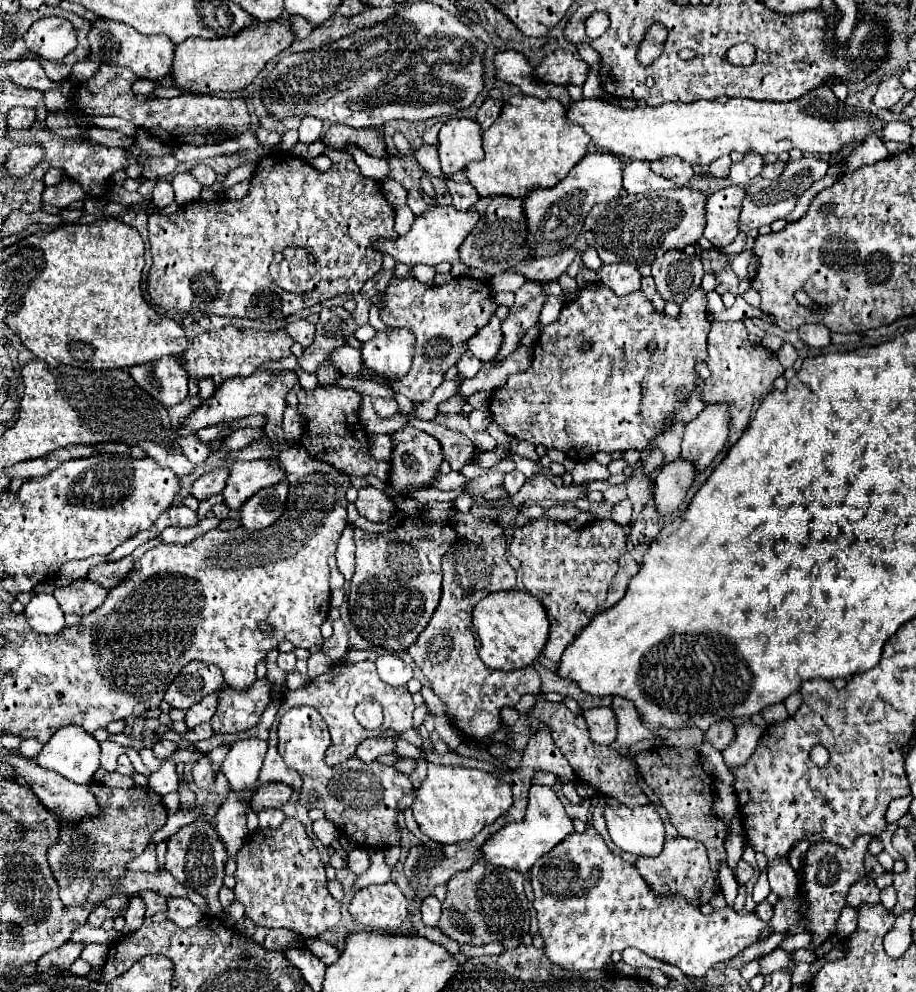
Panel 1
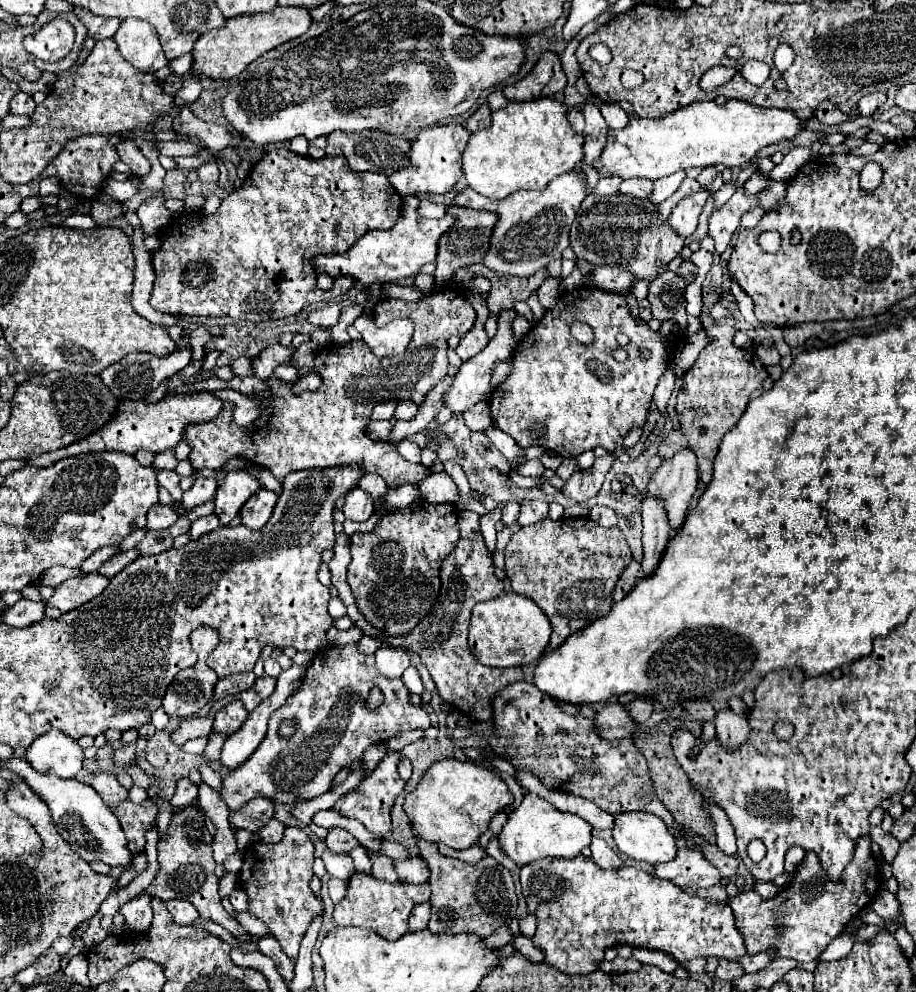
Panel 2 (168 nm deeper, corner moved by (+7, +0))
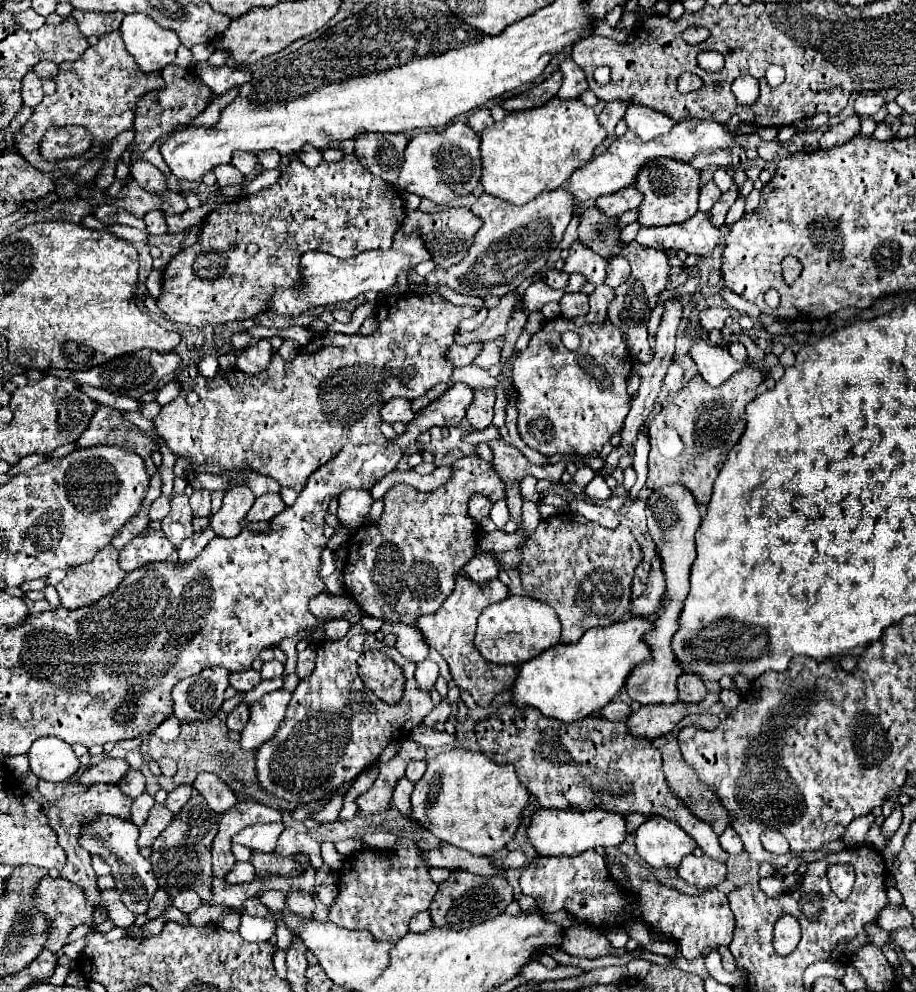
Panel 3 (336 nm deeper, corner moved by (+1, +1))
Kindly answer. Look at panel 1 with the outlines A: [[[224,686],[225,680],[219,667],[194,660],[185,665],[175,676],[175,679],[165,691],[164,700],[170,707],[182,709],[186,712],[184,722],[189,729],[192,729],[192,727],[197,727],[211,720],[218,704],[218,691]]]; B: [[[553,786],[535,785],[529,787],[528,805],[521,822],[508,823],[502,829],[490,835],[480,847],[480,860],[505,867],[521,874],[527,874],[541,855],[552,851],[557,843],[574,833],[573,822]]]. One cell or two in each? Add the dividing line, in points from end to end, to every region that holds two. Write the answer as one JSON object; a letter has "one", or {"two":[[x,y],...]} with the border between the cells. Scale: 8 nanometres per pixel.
{"A":{"two":[[217,692],[207,694],[185,711]]},"B":"one"}

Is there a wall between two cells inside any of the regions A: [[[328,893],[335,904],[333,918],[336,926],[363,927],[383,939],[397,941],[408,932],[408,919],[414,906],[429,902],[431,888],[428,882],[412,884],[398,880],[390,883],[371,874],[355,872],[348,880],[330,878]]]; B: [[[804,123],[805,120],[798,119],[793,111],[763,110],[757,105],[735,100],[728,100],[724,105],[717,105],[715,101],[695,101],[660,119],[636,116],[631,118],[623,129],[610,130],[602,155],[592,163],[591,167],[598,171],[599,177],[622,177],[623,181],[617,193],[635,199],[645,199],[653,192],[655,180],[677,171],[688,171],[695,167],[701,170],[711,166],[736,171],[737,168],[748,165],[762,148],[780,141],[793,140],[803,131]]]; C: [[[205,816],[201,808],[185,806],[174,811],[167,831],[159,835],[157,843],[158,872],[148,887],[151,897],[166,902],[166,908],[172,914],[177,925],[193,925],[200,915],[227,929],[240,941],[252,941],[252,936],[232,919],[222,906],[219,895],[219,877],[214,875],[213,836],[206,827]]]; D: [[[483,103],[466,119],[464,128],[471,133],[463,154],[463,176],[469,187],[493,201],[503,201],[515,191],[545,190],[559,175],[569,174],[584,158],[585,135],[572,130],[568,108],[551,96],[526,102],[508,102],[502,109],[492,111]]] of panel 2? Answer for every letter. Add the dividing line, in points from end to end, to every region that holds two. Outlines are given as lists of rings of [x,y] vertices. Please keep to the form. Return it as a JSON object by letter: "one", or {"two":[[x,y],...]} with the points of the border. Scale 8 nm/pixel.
{"A":{"two":[[347,880],[345,893],[334,903]]},"B":{"two":[[623,180],[632,177],[654,180]]},"C":{"two":[[166,902],[172,898],[185,898],[199,914]]},"D":{"two":[[492,113],[490,115],[491,122],[488,126],[471,133]]}}

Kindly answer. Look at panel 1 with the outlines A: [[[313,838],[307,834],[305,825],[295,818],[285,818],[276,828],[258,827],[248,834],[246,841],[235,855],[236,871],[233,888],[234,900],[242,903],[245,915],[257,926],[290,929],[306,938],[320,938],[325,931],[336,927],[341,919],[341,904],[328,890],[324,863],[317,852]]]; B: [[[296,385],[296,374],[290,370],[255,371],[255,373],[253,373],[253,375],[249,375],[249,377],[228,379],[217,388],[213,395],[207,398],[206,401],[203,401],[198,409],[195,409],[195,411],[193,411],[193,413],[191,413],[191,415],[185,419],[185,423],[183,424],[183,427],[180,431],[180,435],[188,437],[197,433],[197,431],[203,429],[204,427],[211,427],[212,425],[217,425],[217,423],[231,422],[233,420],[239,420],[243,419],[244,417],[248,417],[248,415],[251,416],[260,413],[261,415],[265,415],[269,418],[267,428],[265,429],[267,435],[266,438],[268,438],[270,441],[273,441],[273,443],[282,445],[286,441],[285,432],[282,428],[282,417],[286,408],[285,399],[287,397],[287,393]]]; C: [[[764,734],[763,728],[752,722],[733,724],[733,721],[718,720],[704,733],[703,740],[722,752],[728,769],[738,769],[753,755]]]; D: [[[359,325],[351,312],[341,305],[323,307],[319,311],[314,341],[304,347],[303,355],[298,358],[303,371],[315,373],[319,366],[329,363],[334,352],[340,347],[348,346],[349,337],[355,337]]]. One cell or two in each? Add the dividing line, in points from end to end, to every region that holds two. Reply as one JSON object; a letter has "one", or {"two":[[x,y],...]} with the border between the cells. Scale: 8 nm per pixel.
{"A":"one","B":"one","C":{"two":[[737,724],[735,726],[734,741],[721,751]]},"D":"one"}

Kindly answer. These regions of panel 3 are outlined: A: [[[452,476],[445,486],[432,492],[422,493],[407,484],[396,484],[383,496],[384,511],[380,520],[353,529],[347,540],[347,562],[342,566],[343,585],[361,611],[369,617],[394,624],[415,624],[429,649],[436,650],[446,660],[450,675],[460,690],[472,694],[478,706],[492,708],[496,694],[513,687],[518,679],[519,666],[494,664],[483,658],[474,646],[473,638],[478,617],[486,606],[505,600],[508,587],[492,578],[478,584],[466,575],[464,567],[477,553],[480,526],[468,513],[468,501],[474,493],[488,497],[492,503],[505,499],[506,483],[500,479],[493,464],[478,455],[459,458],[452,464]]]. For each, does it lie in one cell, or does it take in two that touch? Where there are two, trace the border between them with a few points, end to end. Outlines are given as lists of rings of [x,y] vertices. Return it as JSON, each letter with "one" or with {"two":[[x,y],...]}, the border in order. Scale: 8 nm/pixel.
{"A":{"two":[[462,567],[455,572],[452,591],[442,604],[433,613],[421,616],[415,623]]}}

